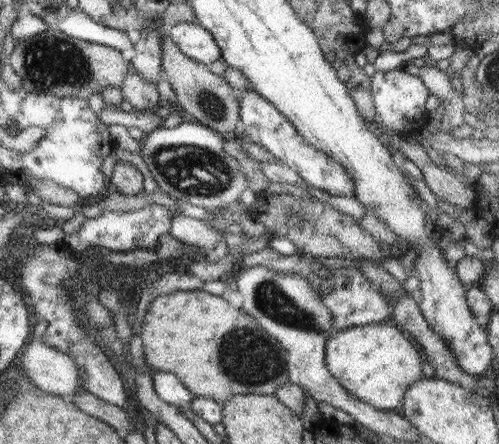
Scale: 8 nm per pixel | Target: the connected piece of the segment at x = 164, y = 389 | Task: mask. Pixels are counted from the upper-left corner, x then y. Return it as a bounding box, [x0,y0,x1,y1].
[151,371,195,408]

